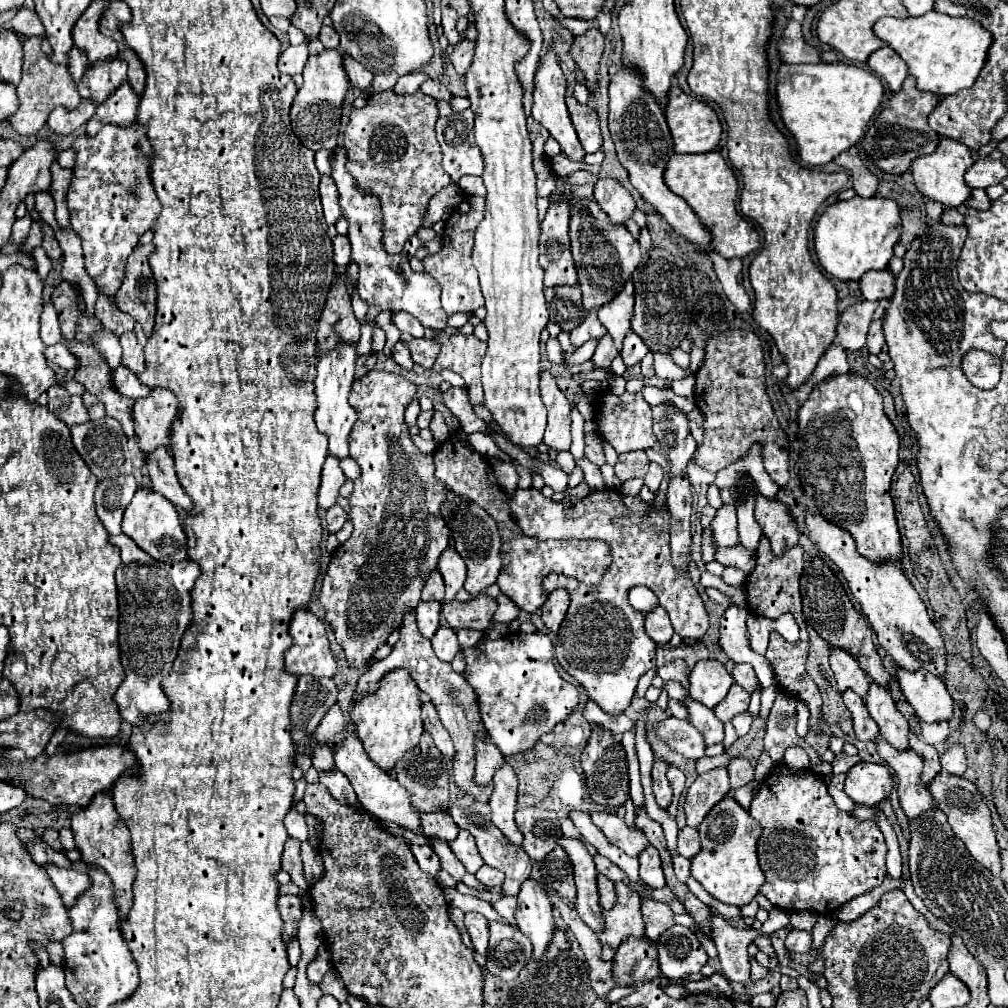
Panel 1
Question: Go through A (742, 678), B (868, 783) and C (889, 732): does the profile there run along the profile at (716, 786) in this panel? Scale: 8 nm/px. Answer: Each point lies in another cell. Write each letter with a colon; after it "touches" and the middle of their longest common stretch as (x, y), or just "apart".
A: apart
B: apart
C: apart

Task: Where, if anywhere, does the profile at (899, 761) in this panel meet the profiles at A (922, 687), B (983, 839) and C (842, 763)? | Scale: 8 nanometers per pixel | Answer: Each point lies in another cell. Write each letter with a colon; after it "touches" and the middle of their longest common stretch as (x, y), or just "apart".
A: apart
B: touches (930, 795)
C: apart

